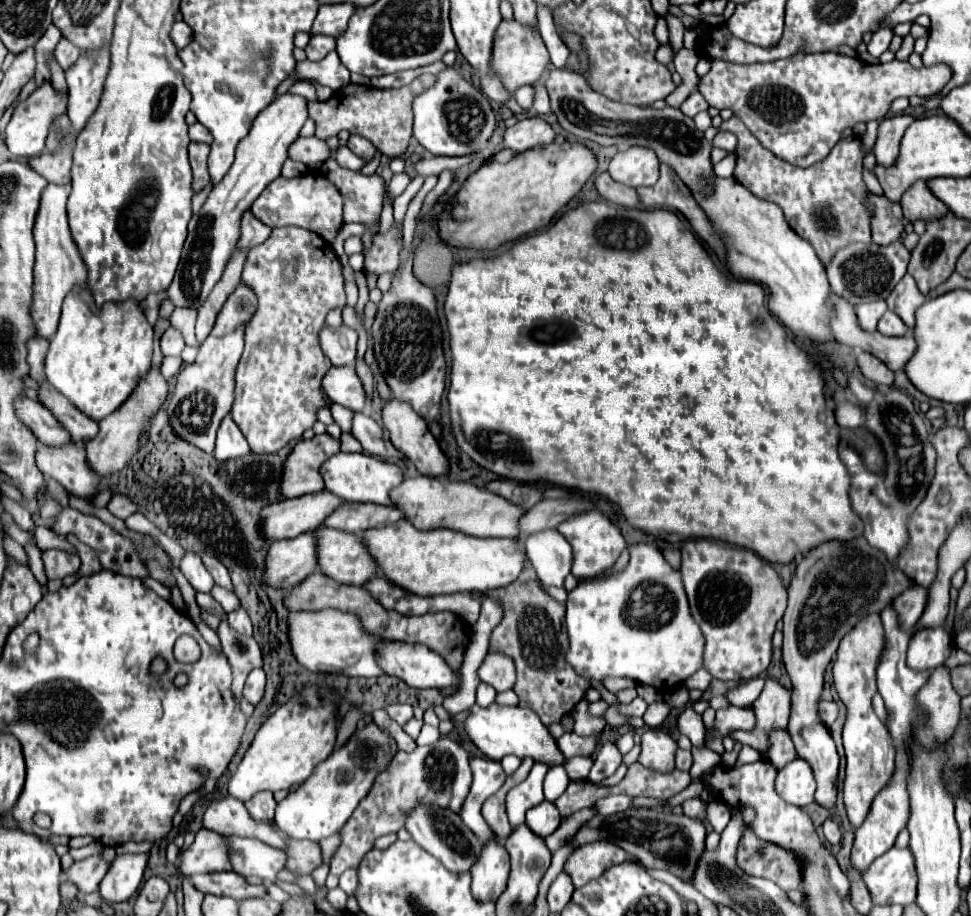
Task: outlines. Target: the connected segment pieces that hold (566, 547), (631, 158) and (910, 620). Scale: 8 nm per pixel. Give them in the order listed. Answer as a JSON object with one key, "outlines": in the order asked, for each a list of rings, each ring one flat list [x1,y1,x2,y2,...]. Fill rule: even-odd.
{"outlines":[[[542,530,536,534,530,534,526,538,526,554,532,562,532,566,538,572,538,578,544,586,556,586,556,588,564,588,564,580,572,570,572,546,568,544,568,540,558,532,558,530]],[[632,146,612,158,608,172,616,182,632,188,652,186,658,180,658,156,650,148]],[[910,586,906,588,900,596,894,598,894,608,896,612,900,612,900,624,904,624,904,628,914,628,926,608,928,602,928,588,922,586]]]}

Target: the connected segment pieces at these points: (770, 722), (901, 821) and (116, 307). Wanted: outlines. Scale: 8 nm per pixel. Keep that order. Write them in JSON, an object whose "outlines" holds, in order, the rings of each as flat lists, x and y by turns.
{"outlines":[[[766,678,764,690,752,704,752,710,756,714,756,728,752,732,730,732,730,738,762,752,768,748,768,732,788,726,790,690,780,682]],[[904,752,896,754,896,772,892,782,874,798,872,802,872,810,868,814,868,818,864,820,864,824,856,830,856,840,854,840,854,848,852,848,852,866,858,870,858,874,862,876,868,866,886,850,890,850,896,842,898,832,906,826,908,816,910,816,910,808,908,808,908,792,906,792,906,774,908,774,908,756]],[[74,290,64,300,56,336,46,356,46,376,82,414,100,422,116,412,136,384,148,374,152,360,152,326,134,300,98,308,88,290]]]}

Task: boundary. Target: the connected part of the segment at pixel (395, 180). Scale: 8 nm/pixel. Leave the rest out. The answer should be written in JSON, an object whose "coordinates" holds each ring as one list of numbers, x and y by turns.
{"coordinates":[[400,172,400,174,394,174,390,184,388,184,388,192,390,192,390,198,398,196,404,192,404,188,410,184,410,178,406,178,406,172]]}

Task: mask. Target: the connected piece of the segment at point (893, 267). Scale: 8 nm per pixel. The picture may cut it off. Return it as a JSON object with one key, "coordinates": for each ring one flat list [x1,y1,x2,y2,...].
{"coordinates":[[896,240,888,246,866,246,866,244,850,244,840,248,826,264,826,274,830,280,830,288,834,294,844,296,850,304,862,304,872,300,886,300,892,288,906,274,906,266,910,260,910,252,904,248,902,240]]}

